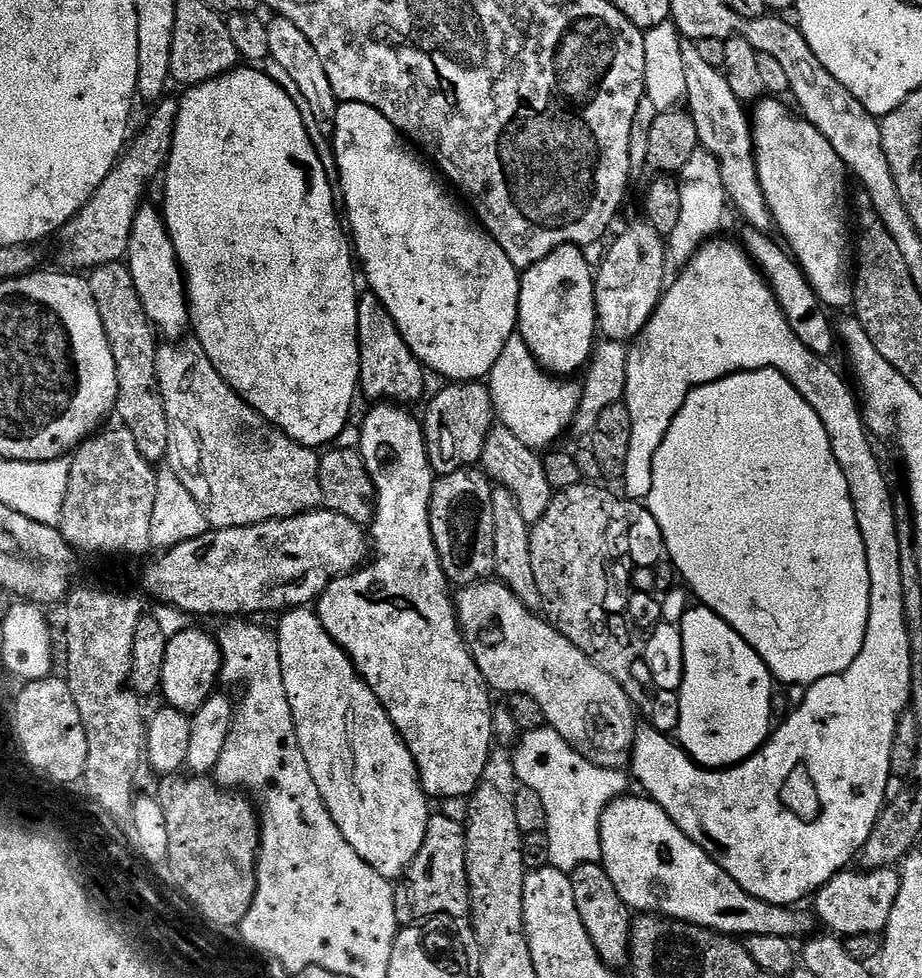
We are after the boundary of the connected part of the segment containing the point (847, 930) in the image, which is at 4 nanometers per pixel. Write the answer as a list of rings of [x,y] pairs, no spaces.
[[[895,867],[874,869],[872,871],[845,870],[826,882],[815,893],[817,921],[825,924],[829,933],[840,938],[846,936],[872,936],[883,933],[890,922],[890,912],[898,898],[900,873]]]

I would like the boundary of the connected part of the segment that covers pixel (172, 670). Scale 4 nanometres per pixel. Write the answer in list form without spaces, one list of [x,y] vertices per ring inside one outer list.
[[[189,626],[168,636],[165,662],[159,691],[164,694],[167,707],[174,712],[193,714],[217,691],[216,679],[222,676],[222,657],[215,635]]]

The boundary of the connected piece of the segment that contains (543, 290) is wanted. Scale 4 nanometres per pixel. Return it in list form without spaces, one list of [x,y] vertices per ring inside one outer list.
[[[567,244],[559,247],[542,262],[525,269],[521,273],[520,279],[518,334],[526,342],[527,348],[530,349],[532,356],[539,361],[541,367],[562,378],[577,375],[587,365],[591,359],[598,334],[594,288],[595,273],[582,252],[583,249],[579,245]]]

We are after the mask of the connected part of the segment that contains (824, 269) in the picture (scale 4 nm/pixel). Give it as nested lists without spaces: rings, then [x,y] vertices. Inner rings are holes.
[[[764,98],[759,101],[751,109],[750,119],[752,125],[753,146],[756,152],[757,176],[760,179],[761,188],[764,191],[766,202],[769,204],[770,210],[773,212],[775,227],[780,227],[780,232],[783,243],[790,249],[791,255],[794,257],[797,264],[804,272],[804,277],[811,282],[812,288],[816,292],[820,303],[825,309],[833,310],[832,308],[848,308],[853,307],[856,298],[856,285],[854,283],[854,268],[850,263],[850,236],[848,240],[848,180],[850,184],[850,173],[844,167],[844,160],[838,158],[838,150],[834,150],[834,146],[830,146],[830,142],[826,142],[826,138],[817,130],[809,120],[805,120],[803,116],[792,112],[780,100],[768,100]]]

